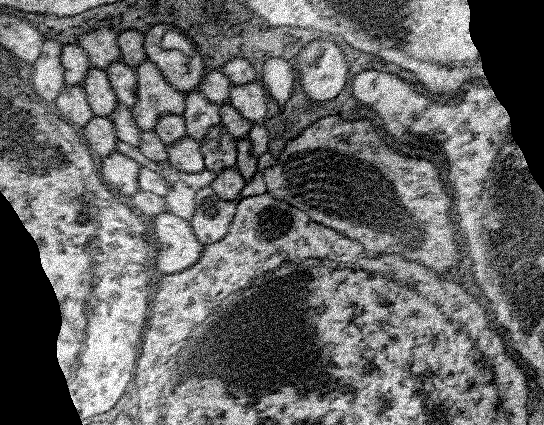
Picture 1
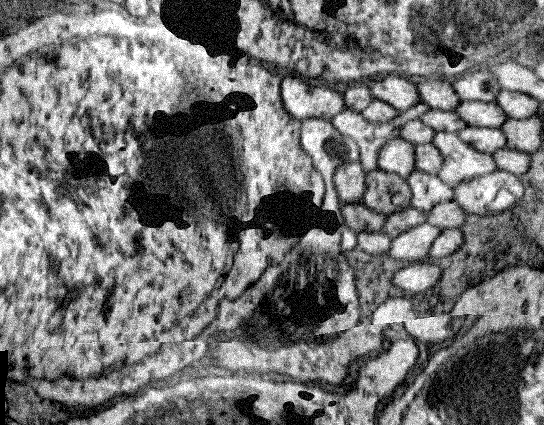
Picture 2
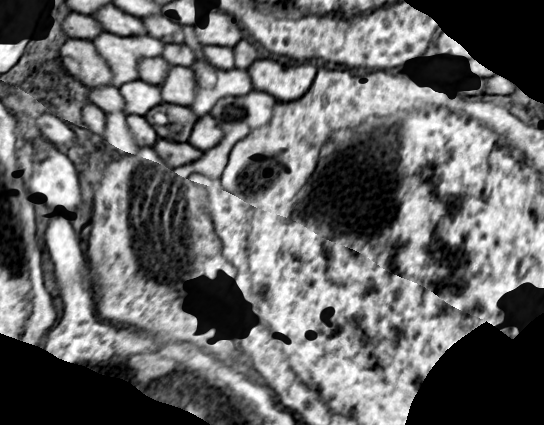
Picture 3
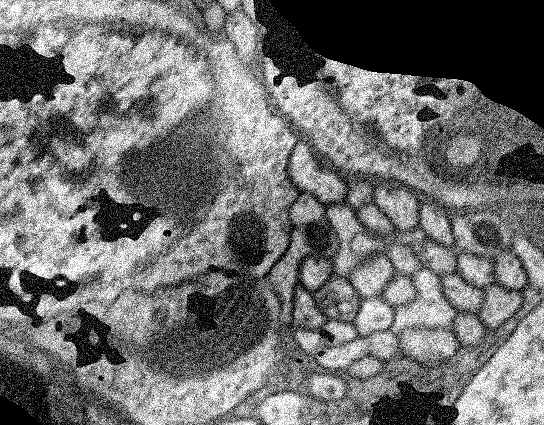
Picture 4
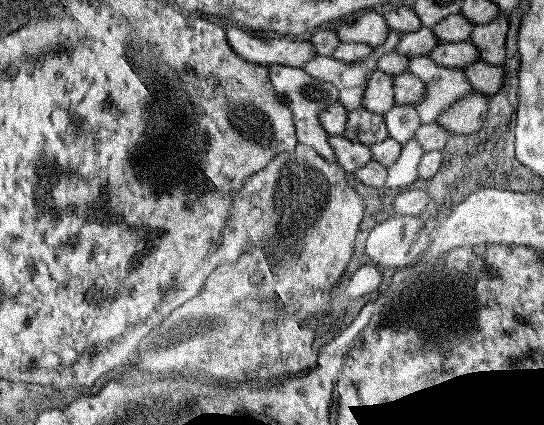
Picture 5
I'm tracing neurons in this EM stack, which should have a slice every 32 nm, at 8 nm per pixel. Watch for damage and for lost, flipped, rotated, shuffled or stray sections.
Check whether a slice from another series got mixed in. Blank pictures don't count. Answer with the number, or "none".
none

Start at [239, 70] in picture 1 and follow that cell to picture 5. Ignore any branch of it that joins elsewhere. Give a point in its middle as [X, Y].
[432, 163]

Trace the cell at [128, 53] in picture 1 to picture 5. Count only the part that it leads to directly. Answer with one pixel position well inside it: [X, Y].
[487, 80]

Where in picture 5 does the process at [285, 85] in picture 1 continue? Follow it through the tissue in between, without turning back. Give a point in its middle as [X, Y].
[411, 203]

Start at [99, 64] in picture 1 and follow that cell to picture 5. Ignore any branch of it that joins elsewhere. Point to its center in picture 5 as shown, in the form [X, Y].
[492, 39]

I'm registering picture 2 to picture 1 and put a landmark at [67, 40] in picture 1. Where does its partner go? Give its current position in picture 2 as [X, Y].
[539, 106]

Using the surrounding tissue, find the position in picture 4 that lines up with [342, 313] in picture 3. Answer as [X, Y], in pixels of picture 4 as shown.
[31, 223]

